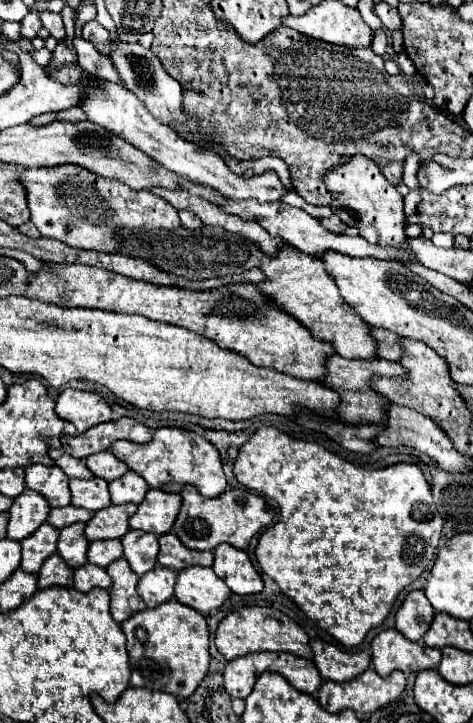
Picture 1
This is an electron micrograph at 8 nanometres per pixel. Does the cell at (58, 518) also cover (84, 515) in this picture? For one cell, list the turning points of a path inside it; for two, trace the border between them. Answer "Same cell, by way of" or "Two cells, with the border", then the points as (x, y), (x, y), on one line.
Same cell, by way of (62, 513)

